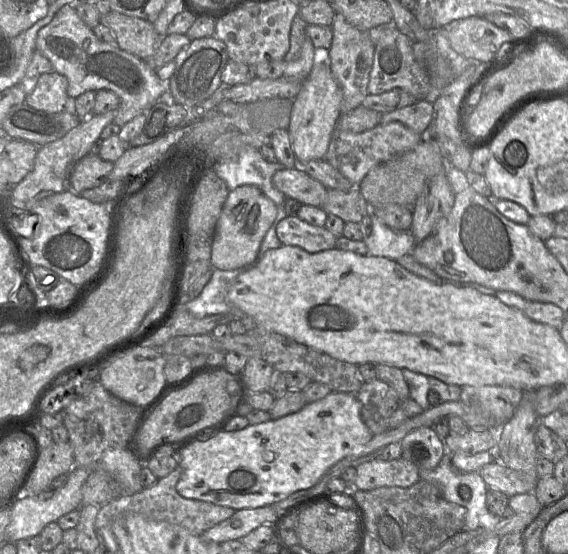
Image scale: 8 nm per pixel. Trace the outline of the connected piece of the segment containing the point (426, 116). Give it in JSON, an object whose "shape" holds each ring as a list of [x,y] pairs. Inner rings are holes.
{"shape":[[[428,99],[417,100],[416,103],[383,113],[380,124],[398,121],[414,132],[426,135],[433,117],[433,104]]]}

